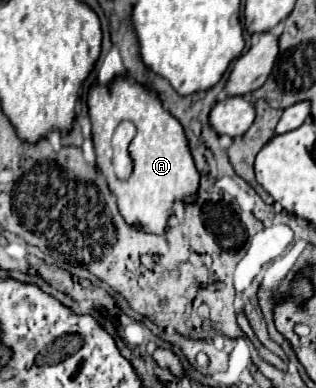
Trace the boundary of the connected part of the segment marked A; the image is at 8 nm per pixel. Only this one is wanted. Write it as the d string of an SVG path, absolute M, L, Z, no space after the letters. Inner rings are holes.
M127 78L115 80L111 86L93 86L89 90L89 118L91 118L91 126L93 126L93 144L95 144L95 154L97 154L97 168L99 172L105 176L109 190L115 194L117 198L117 206L121 216L125 218L125 222L137 230L149 232L149 234L161 234L165 232L165 228L169 226L169 218L173 216L173 202L179 200L183 204L191 204L197 200L197 192L199 192L199 172L193 164L189 146L187 146L187 138L185 132L181 128L181 124L177 122L177 118L173 118L159 102L159 98L151 96L141 84L131 84ZM131 120L137 126L137 136L131 142L131 150L135 156L135 170L133 176L127 182L119 182L113 176L113 168L111 168L111 136L115 132L115 128L125 122Z

